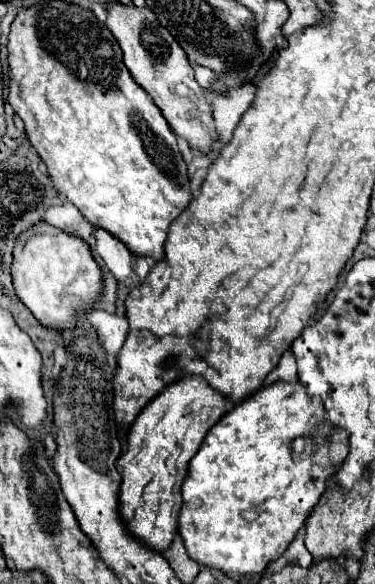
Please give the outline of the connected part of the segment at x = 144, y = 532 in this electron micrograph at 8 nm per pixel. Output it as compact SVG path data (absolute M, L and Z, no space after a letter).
M182 377L152 399L132 423L126 451L118 459L122 473L120 517L128 531L150 549L162 551L170 547L182 507L180 487L186 479L188 463L228 407L230 403L202 377Z

